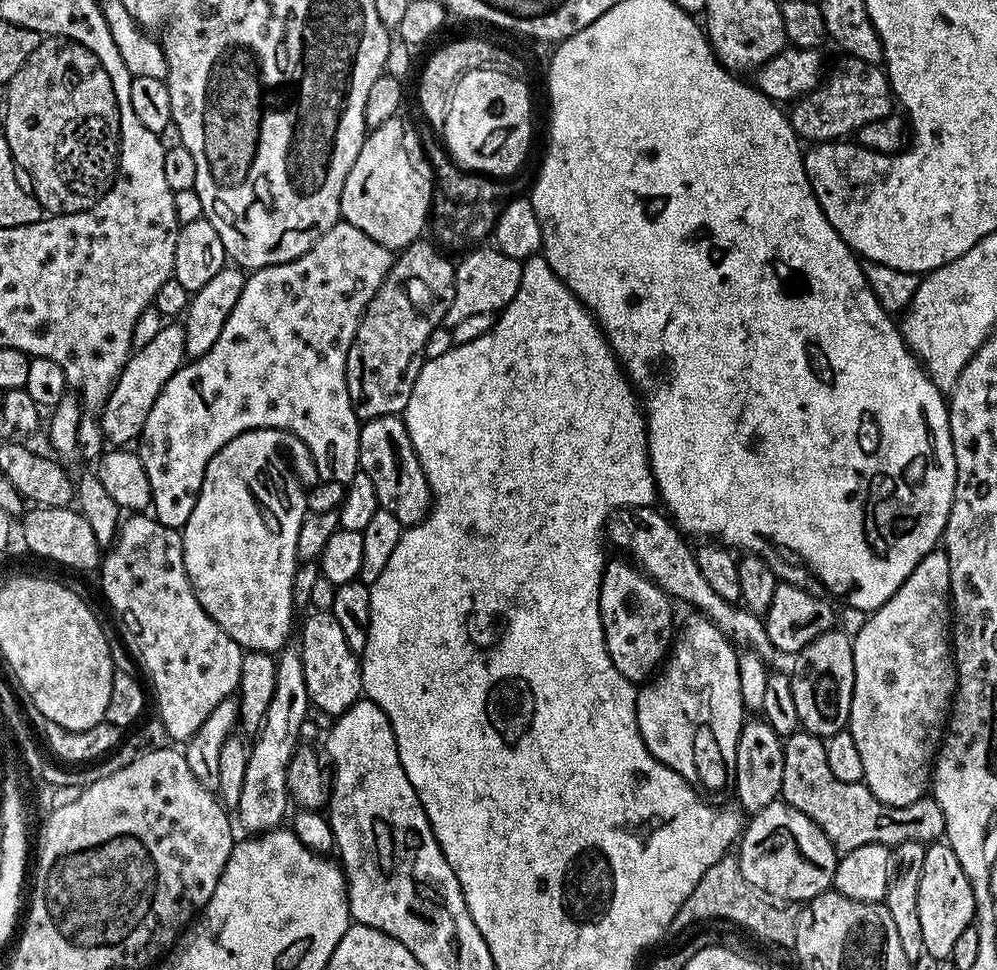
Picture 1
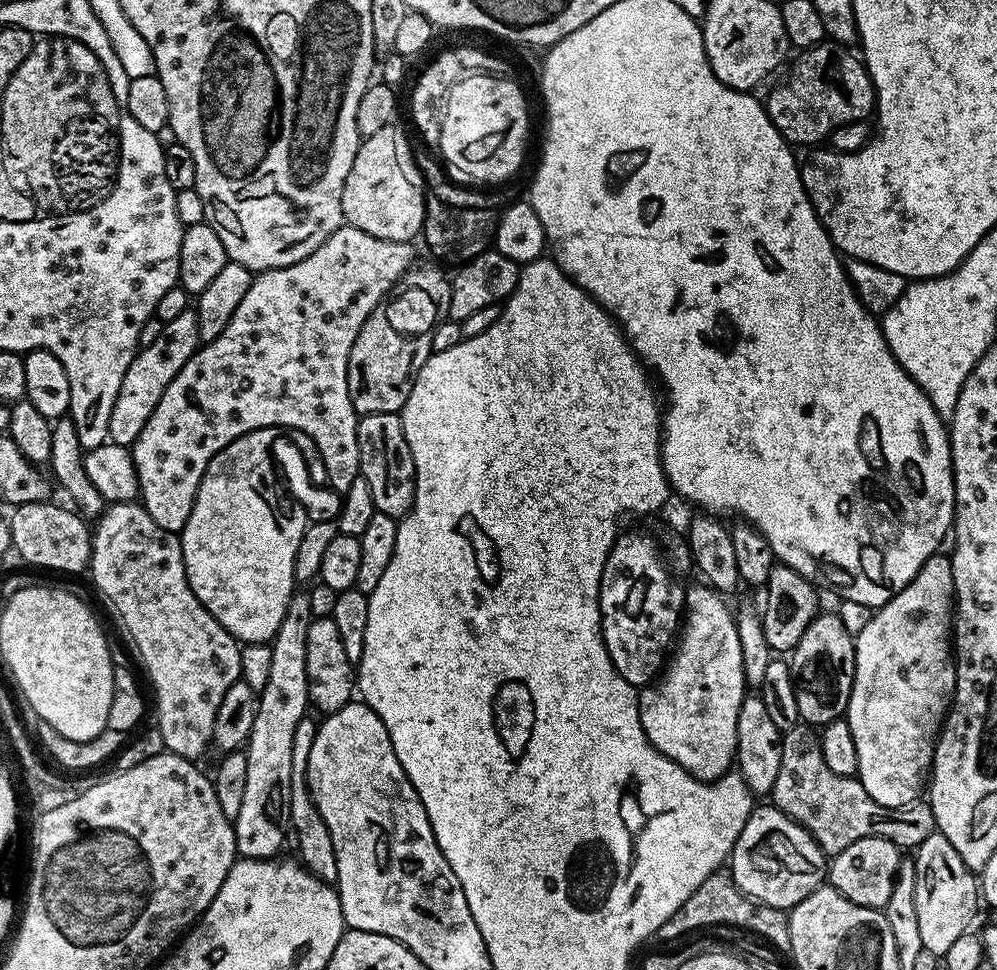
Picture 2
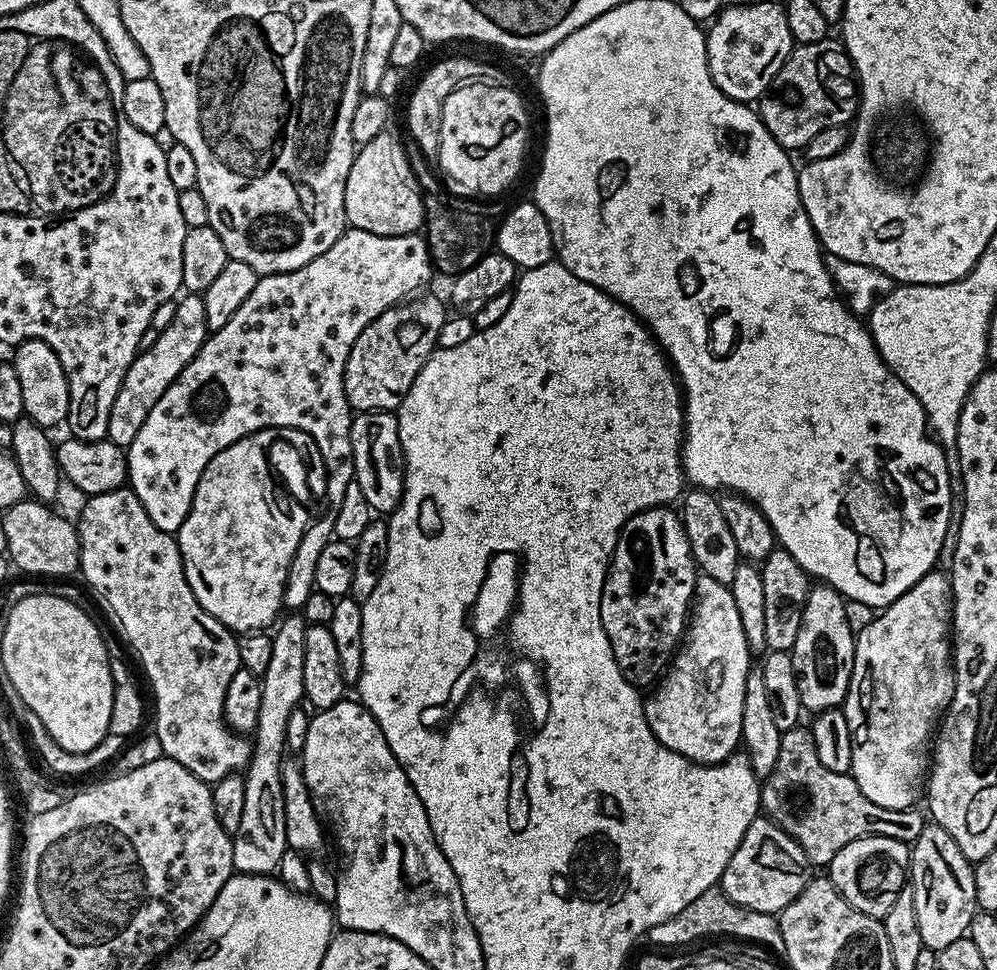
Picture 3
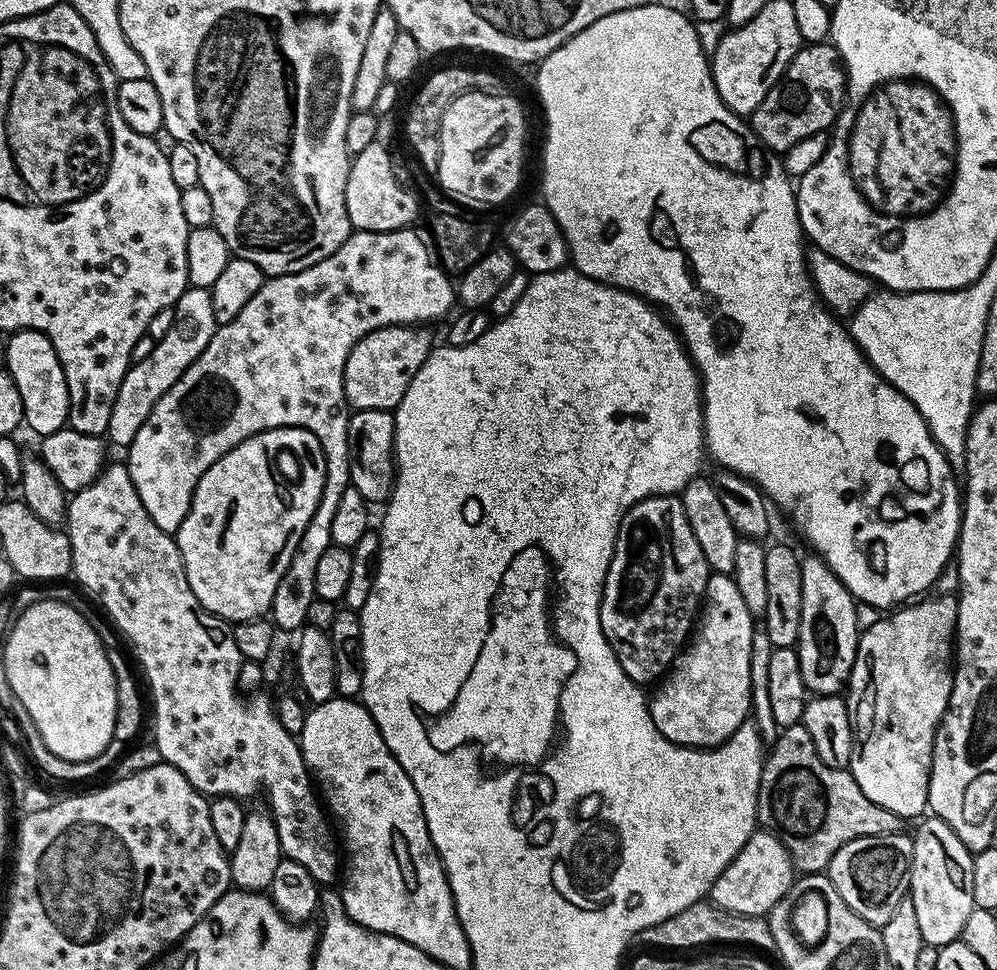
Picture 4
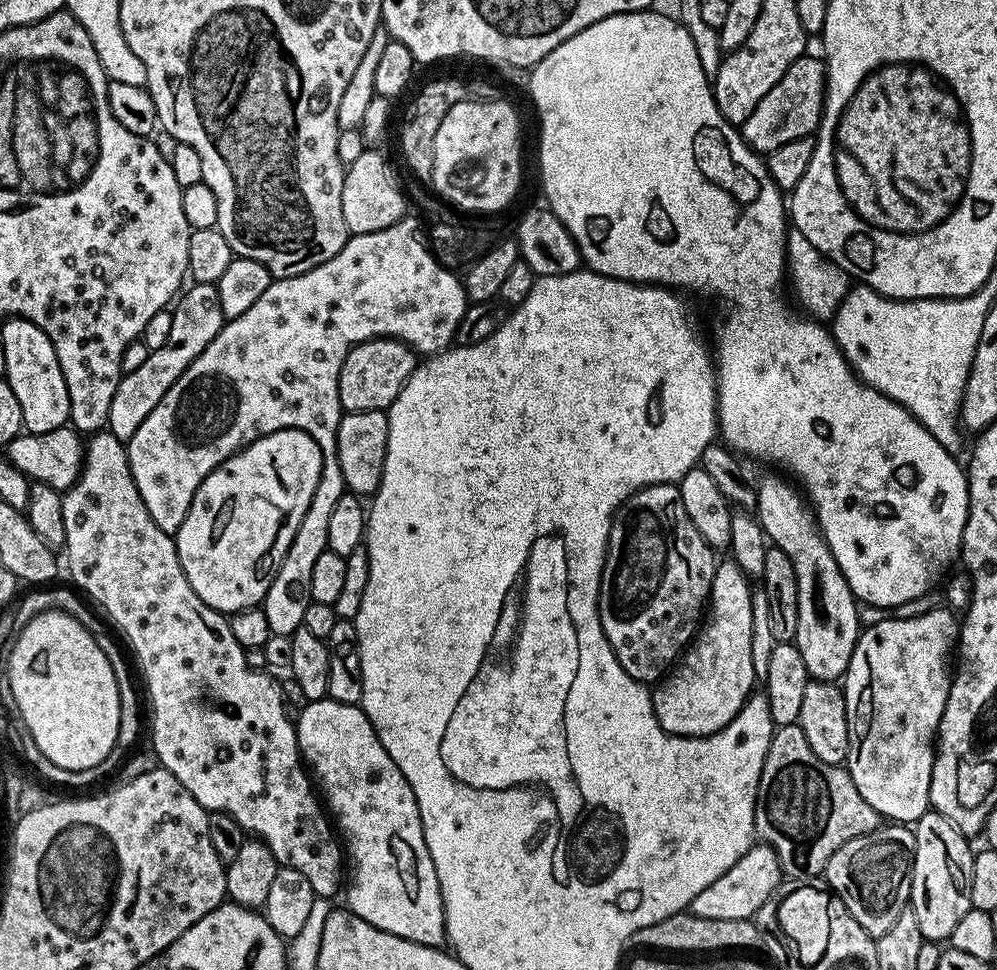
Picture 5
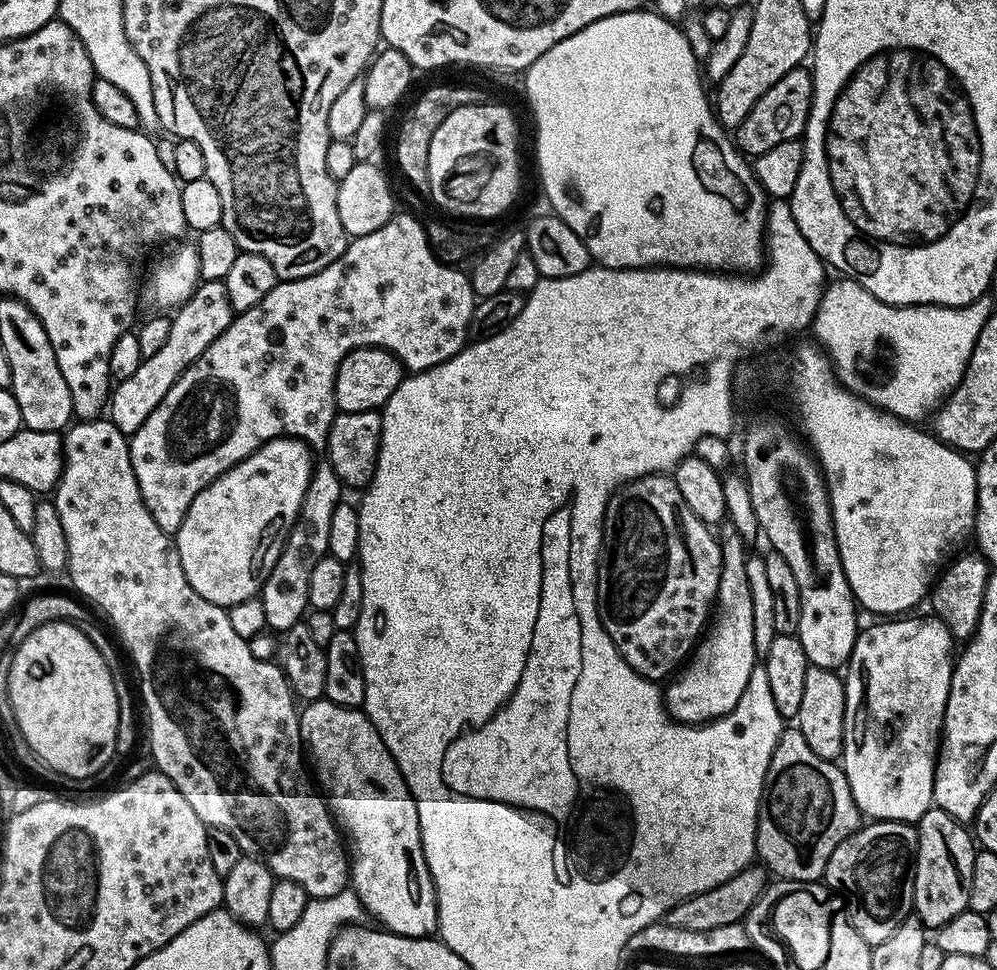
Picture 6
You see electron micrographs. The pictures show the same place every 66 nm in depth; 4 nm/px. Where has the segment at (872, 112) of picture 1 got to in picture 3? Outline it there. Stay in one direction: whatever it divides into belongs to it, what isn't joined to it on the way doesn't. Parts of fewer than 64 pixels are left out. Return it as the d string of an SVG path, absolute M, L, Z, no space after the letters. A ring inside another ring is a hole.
M839 39L796 44L782 70L758 101L760 121L789 150L807 149L808 143L830 126L855 121L860 106L858 72Z

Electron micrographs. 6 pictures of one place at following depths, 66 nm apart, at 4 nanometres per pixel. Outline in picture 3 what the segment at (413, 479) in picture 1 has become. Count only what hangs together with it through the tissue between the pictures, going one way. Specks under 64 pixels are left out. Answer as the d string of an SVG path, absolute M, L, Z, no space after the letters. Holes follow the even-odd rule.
M361 412L353 415L350 442L354 458L354 483L362 486L362 494L366 502L370 502L373 513L395 512L404 493L404 470L398 460L396 465L396 460L392 457L392 448L394 452L400 446L396 412Z

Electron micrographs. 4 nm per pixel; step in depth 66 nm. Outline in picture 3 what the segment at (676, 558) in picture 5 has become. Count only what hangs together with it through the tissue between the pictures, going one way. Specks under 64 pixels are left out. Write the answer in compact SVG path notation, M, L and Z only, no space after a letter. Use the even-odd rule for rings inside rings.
M668 506L645 508L624 523L600 599L600 621L606 630L614 662L618 662L624 677L637 686L652 686L661 679L685 635L686 617L696 590L698 569L684 533L684 521L672 510Z

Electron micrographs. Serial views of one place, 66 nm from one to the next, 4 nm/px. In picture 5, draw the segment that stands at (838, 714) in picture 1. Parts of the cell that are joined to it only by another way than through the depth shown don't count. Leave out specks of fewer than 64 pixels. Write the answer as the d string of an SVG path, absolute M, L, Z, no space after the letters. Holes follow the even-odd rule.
M768 476L764 481L759 481L754 512L764 528L764 535L775 548L786 554L786 558L790 558L790 562L794 562L794 574L798 582L798 630L794 643L802 654L802 662L806 662L808 675L814 680L836 682L849 667L856 637L862 631L862 623L860 624L859 618L856 617L858 601L853 596L826 538L820 532L820 525L816 523L816 514L811 504L802 495L801 489L791 479L788 480L783 480L780 476Z

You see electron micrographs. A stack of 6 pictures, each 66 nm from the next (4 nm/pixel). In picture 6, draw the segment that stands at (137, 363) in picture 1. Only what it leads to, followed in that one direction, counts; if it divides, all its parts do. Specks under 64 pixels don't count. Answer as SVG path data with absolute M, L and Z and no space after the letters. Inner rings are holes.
M206 280L194 290L186 303L175 309L165 342L155 353L142 360L130 378L119 381L110 392L110 419L125 434L137 432L150 414L166 398L170 386L230 326L234 313L223 280Z

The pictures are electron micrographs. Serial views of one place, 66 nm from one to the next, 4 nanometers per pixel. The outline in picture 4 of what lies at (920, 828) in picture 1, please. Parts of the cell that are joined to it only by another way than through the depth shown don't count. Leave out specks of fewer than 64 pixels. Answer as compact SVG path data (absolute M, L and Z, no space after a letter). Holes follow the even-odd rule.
M803 723L779 729L770 748L772 753L769 756L767 753L760 769L760 795L772 803L775 827L786 837L788 850L801 873L823 873L834 854L838 854L846 842L854 842L860 836L885 836L905 831L905 817L870 802L858 782L854 782L851 771L831 768L818 758L814 738L810 738Z

